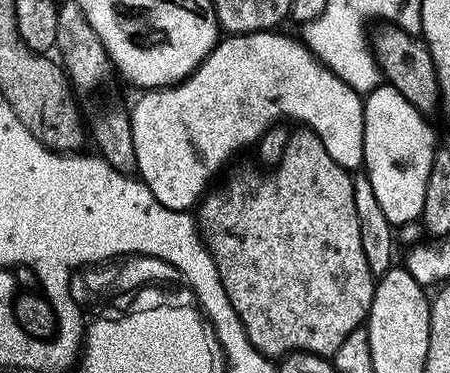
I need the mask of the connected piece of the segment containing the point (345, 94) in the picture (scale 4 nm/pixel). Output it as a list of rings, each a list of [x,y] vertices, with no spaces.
[[[272,29],[267,31],[249,31],[246,35],[229,34],[227,37],[221,38],[219,42],[217,42],[216,48],[211,51],[196,67],[196,70],[193,71],[191,75],[187,75],[181,83],[174,83],[170,87],[158,87],[145,90],[143,94],[141,94],[144,96],[142,96],[133,107],[130,107],[134,153],[136,154],[135,170],[138,172],[139,178],[150,189],[150,193],[154,193],[154,197],[159,203],[166,205],[166,209],[188,211],[189,209],[195,208],[201,196],[209,190],[210,184],[213,182],[211,179],[223,169],[224,162],[226,162],[235,151],[240,151],[243,147],[251,148],[264,136],[264,132],[267,131],[268,128],[277,126],[277,124],[283,120],[280,119],[283,115],[289,115],[289,117],[296,122],[296,125],[314,132],[322,141],[322,145],[326,145],[326,153],[330,153],[330,157],[334,157],[334,161],[338,161],[338,165],[342,165],[349,169],[356,169],[363,164],[364,100],[361,92],[355,91],[350,85],[346,85],[346,81],[342,81],[332,70],[324,66],[299,38],[296,38],[296,40],[291,39],[288,35],[276,34],[280,33]]]

